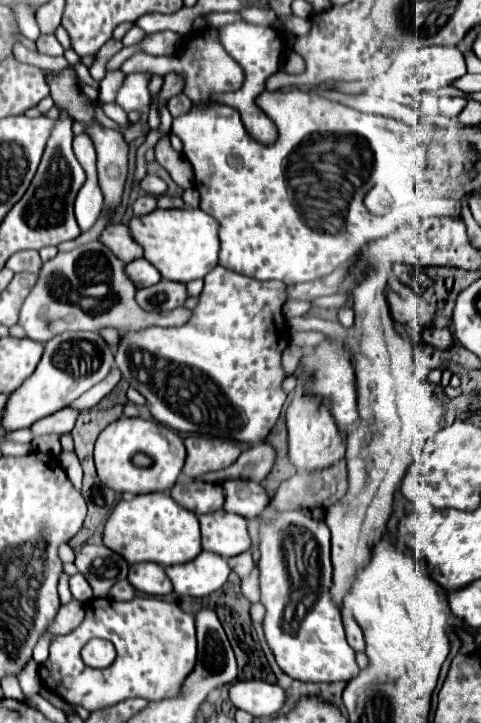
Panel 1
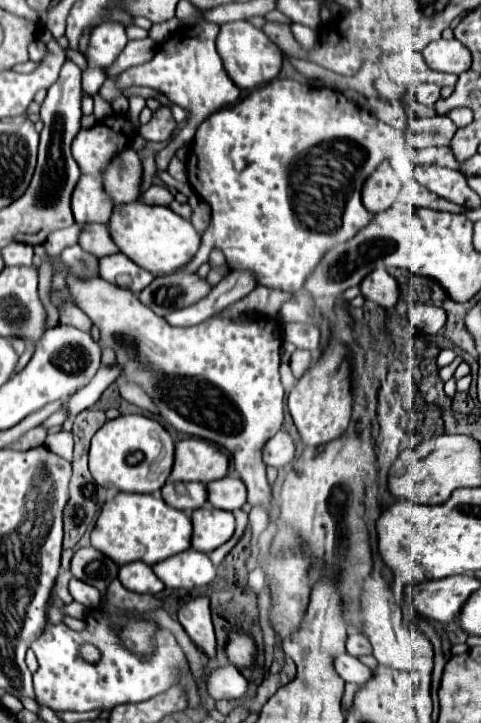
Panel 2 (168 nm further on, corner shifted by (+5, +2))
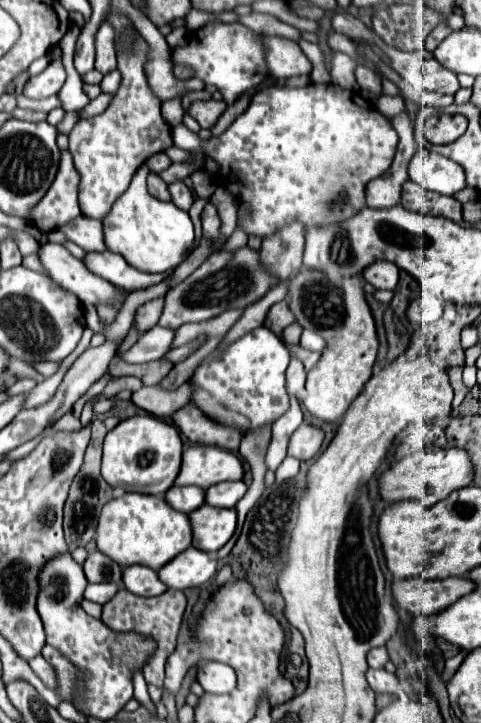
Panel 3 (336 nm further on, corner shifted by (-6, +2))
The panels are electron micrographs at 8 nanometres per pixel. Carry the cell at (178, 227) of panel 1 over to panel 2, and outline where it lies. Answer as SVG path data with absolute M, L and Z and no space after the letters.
M141 202L119 204L113 208L109 230L119 250L153 276L177 272L195 258L201 246L201 234L195 230L195 226L167 206L145 206Z

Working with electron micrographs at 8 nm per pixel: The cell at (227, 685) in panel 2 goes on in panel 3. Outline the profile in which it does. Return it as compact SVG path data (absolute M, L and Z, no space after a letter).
M206 662L202 666L198 666L196 672L196 680L200 682L200 686L210 692L210 694L226 694L230 690L234 690L236 684L236 674L230 666L220 664L220 662Z

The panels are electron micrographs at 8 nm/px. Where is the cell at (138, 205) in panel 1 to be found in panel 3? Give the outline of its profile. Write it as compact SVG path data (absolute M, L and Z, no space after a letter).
M174 182L174 184L168 186L168 190L170 190L170 194L172 194L172 202L174 202L178 208L182 208L182 210L188 212L190 206L192 206L192 202L194 202L192 190L190 190L184 182Z

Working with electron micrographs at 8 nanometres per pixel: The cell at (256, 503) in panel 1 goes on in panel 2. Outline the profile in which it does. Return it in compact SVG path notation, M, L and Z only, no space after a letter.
M221 478L207 484L209 504L219 510L239 510L247 502L247 488L239 478Z

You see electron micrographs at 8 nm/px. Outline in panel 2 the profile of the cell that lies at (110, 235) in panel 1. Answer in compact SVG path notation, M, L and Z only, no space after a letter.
M87 224L79 236L79 244L85 246L85 250L89 250L91 254L97 254L101 258L119 252L117 244L109 234L107 224Z

